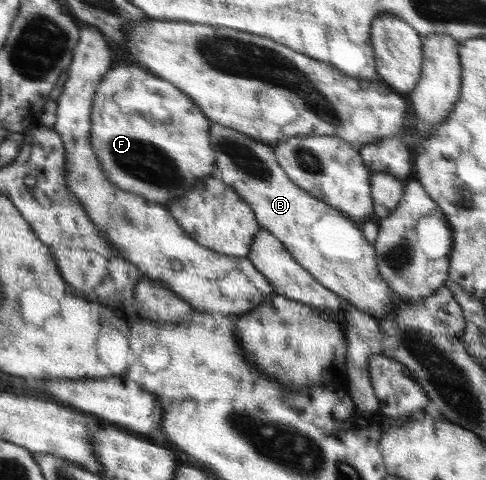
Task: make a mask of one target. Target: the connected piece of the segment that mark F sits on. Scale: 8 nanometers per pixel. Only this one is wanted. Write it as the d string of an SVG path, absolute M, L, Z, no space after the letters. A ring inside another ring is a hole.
M120 65L106 72L92 106L92 146L102 169L118 189L137 194L150 203L166 206L183 198L198 180L217 176L216 153L210 145L211 120L190 97L171 82L135 65ZM130 79L138 79L162 98L170 122L156 122L152 116L126 116L114 102L114 93L124 91Z

